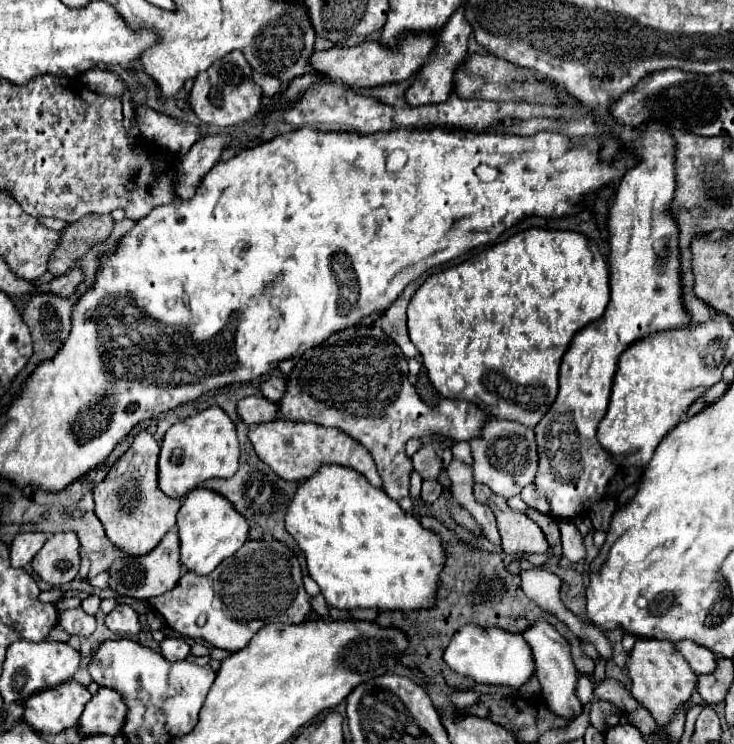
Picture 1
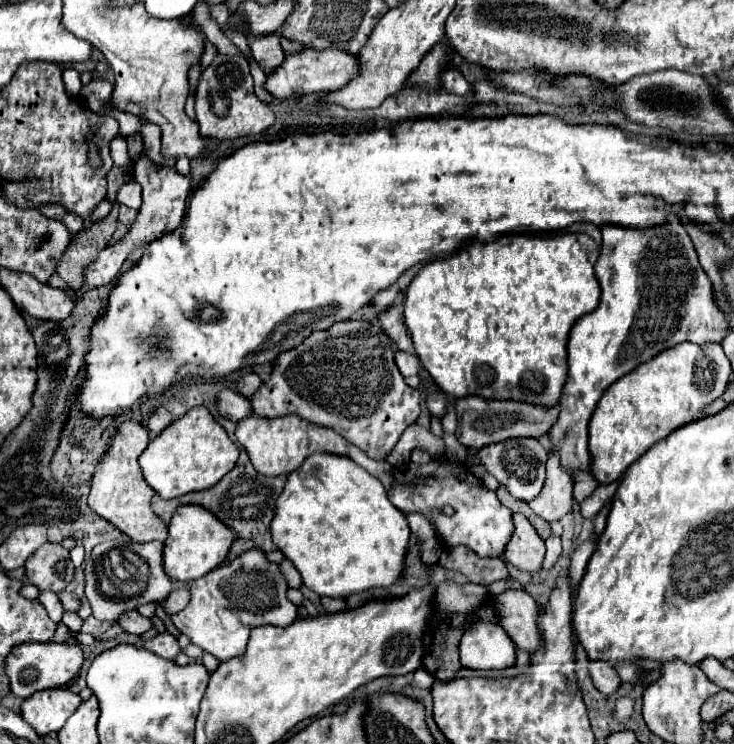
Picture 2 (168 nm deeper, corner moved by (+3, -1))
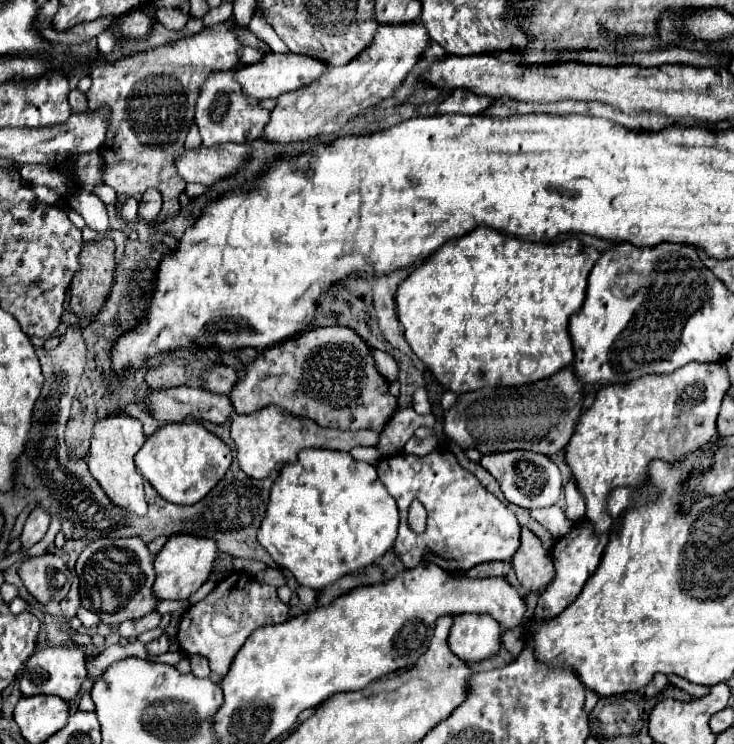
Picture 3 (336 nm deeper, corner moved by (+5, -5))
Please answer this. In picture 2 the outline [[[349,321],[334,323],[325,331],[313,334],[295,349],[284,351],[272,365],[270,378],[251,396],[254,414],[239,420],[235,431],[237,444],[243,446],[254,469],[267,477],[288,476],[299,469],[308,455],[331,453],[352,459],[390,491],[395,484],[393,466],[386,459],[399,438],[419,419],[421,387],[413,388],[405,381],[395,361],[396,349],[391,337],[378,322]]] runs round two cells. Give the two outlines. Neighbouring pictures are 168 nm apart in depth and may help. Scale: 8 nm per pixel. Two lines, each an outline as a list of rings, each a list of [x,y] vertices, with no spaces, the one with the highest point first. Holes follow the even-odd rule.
[[[349,321],[334,323],[325,331],[313,334],[295,349],[284,351],[272,365],[270,378],[251,396],[250,404],[254,414],[267,419],[299,415],[311,423],[331,428],[375,461],[385,461],[394,450],[399,438],[410,425],[419,419],[421,387],[413,388],[405,381],[395,361],[396,349],[391,337],[378,325],[378,322]]]
[[[252,414],[243,420],[239,420],[235,437],[237,437],[237,444],[243,446],[247,451],[254,469],[267,477],[288,476],[301,467],[308,455],[331,453],[331,455],[340,455],[352,459],[359,467],[363,467],[370,475],[379,479],[385,486],[386,491],[390,491],[395,484],[394,468],[386,460],[375,461],[375,459],[370,459],[360,447],[353,445],[331,428],[311,423],[311,420],[305,420],[299,415],[285,415],[284,417],[267,419]]]

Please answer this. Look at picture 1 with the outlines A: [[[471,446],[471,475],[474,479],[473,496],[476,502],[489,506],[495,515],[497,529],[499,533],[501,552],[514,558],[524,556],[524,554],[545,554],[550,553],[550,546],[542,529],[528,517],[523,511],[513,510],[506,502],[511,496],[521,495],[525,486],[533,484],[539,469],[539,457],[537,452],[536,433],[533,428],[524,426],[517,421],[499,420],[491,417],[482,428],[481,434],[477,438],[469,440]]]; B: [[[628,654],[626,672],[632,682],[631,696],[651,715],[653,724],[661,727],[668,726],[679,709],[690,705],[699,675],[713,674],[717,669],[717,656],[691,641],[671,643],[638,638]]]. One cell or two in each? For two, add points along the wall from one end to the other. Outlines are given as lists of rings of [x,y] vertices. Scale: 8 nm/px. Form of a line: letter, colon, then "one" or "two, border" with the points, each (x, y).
A: two, border (475, 483), (485, 483), (505, 499)
B: two, border (675, 643), (677, 651), (688, 662), (689, 667), (698, 675)

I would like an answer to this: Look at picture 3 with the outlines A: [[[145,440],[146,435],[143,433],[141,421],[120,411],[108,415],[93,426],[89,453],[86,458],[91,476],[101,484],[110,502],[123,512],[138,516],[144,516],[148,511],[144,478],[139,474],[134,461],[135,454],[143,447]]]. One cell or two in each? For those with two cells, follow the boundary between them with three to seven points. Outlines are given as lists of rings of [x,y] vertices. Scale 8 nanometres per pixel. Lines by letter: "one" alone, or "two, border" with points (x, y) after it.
A: one

